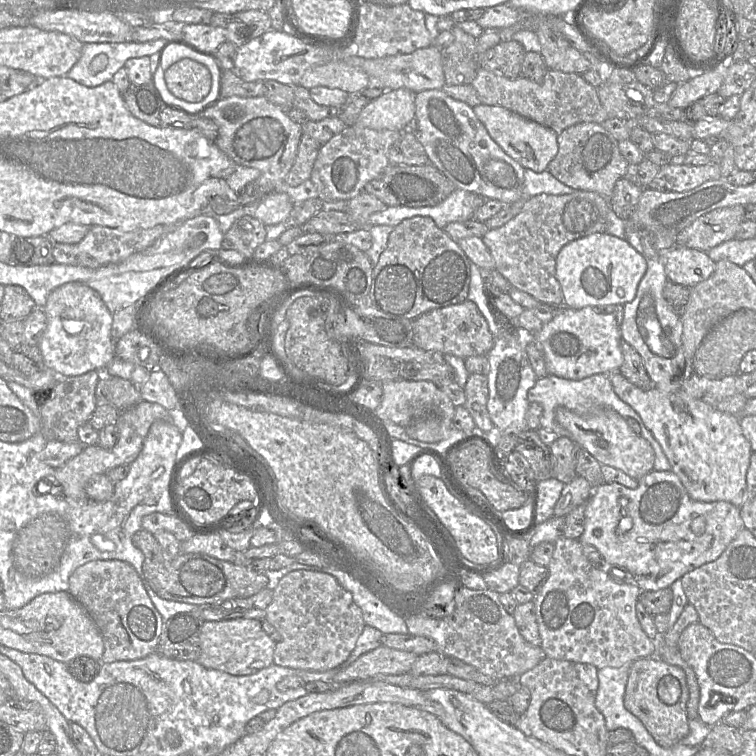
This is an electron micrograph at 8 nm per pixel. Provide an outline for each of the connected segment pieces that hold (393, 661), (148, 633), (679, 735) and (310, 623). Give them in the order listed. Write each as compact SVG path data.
M380 647L361 655L345 670L337 673L333 684L343 685L354 681L366 681L376 675L399 675L410 672L418 656L411 652Z
M95 560L78 567L69 578L68 592L86 609L98 627L103 643L103 663L131 661L156 652L164 620L152 603L136 570L120 560Z
M641 658L631 664L624 694L624 707L645 726L657 744L672 747L689 733L689 689L684 670L659 658Z
M296 570L286 574L273 590L272 602L265 611L265 619L281 635L281 641L276 643L273 663L298 670L323 672L339 666L350 656L365 627L362 611L351 593L342 588L334 577L321 572Z

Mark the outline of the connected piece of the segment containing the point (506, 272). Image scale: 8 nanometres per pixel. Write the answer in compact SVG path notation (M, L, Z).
M575 190L564 195L539 194L525 198L521 211L510 221L499 228L490 229L481 238L487 246L500 272L513 287L528 293L540 303L550 306L564 306L564 296L556 278L556 258L559 251L568 243L594 233L604 233L609 200L593 191Z

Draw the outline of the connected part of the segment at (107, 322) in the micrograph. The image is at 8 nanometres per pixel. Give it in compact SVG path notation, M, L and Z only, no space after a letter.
M69 282L54 289L42 308L47 317L47 327L38 347L43 356L44 367L59 378L85 374L91 370L102 373L115 357L115 342L111 337L113 313L108 309L100 295L80 282Z

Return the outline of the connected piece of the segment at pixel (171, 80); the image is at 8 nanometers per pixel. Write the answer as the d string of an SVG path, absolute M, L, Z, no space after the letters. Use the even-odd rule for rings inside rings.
M184 58L170 65L164 72L168 90L185 102L202 101L210 92L212 76L206 65Z

